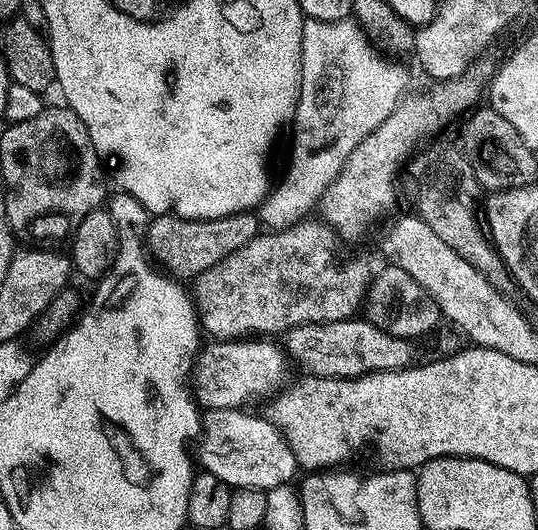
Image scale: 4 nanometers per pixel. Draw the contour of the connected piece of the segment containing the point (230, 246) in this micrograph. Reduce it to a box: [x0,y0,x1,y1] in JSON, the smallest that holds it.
[146,211,259,281]

